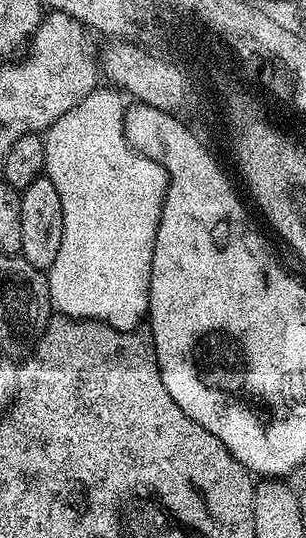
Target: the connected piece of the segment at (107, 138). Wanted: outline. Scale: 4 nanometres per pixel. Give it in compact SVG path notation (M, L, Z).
M97 89L82 97L70 113L62 113L42 135L44 175L54 181L62 201L62 245L58 245L58 257L46 272L48 302L71 319L97 319L119 331L134 331L148 313L152 249L168 175L160 162L139 155L128 143L124 132L125 96L119 90L107 90Z

